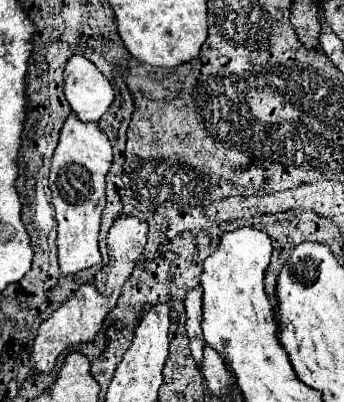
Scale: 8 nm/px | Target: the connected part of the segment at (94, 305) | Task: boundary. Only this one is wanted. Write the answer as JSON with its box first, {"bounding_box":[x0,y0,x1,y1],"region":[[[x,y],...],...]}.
{"bounding_box":[30,215,148,375],"region":[[[122,215],[120,219],[114,221],[114,225],[110,227],[110,233],[106,237],[108,253],[110,253],[108,265],[104,269],[100,269],[90,283],[84,283],[62,307],[58,307],[38,327],[38,335],[34,339],[34,347],[32,347],[32,353],[30,353],[30,361],[34,363],[34,371],[44,373],[44,375],[52,373],[58,355],[66,347],[72,347],[72,345],[78,345],[78,343],[88,343],[102,329],[102,323],[104,323],[106,315],[116,307],[116,301],[122,293],[122,285],[130,277],[140,253],[144,251],[146,231],[148,231],[146,223],[138,221],[136,217]]]}

